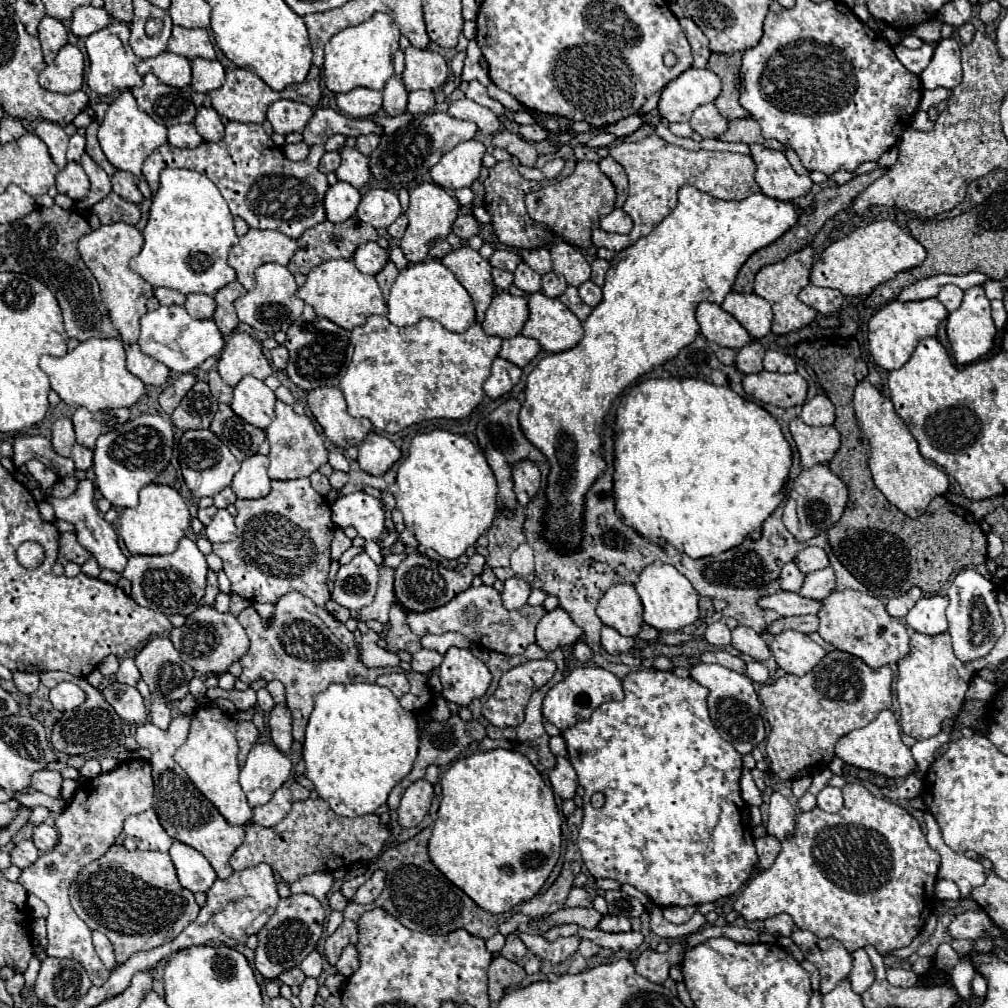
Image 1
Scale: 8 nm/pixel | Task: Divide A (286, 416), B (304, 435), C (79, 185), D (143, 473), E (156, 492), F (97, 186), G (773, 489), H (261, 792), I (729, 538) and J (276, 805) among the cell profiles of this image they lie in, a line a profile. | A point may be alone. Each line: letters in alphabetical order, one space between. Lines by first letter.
A B
C
D
E
F
G I
H
J

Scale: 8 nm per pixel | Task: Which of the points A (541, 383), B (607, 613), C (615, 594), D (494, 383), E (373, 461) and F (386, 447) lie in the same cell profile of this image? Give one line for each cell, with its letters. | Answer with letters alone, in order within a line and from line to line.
A
B C
D
E F

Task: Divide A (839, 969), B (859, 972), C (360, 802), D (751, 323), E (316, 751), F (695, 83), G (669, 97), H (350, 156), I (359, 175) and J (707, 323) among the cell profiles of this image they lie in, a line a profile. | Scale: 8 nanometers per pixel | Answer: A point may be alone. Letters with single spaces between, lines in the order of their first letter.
A
B
C E
D
F G
H I
J

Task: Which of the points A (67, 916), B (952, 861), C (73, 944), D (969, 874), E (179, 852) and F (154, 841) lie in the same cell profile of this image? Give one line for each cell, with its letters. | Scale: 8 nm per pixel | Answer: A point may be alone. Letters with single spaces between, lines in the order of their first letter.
A C
B D
E
F

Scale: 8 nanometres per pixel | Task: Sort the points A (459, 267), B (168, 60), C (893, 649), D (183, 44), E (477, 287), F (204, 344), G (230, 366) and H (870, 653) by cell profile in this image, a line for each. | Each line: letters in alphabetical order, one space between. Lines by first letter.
A E
B
C H
D
F
G

